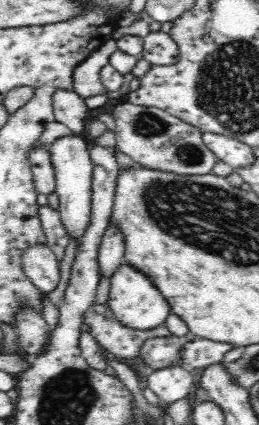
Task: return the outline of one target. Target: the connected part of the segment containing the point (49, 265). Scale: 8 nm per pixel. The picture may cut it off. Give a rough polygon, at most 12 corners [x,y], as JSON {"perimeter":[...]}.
{"perimeter":[[45,242],[20,253],[23,275],[42,293],[59,283],[59,259]]}

